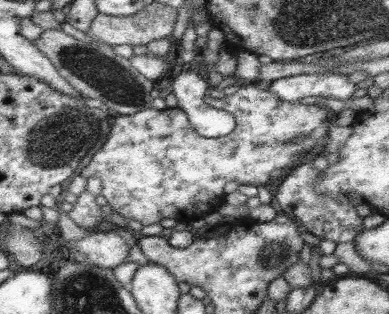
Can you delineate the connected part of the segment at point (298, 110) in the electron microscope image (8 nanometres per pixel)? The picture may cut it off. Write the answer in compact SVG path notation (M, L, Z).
M245 82L245 84L238 85L237 90L232 93L232 95L226 95L223 98L215 99L206 95L203 98L203 101L212 108L222 109L228 112L234 120L235 126L232 130L232 133L226 134L225 136L219 138L203 138L198 136L196 132L190 127L190 124L187 122L187 117L185 112L180 107L169 108L165 107L164 109L157 110L156 108L146 108L144 110L139 110L135 114L130 115L114 115L115 120L110 128L110 132L106 135L106 142L99 142L101 148L96 150L96 153L93 154L92 158L86 164L86 166L81 170L81 175L84 178L89 178L89 176L96 176L102 183L102 190L100 190L100 195L106 200L106 204L110 206L112 212L120 214L125 219L137 220L142 226L148 224L156 224L161 218L174 218L177 221L186 220L197 225L200 223L201 218L206 214L216 210L218 205L223 202L224 192L223 187L225 183L234 181L238 185L254 185L260 186L266 184L266 182L273 177L279 177L286 170L290 169L292 166L310 163L312 159L305 159L306 154L312 153L311 150L315 149L317 144L324 142L328 144L328 128L329 126L336 125L336 122L333 121L332 124L328 123L327 115L335 115L331 110L325 112L320 109L316 104L300 104L298 101L286 102L276 98L275 94L272 94L268 89L258 89L254 87L254 82Z

